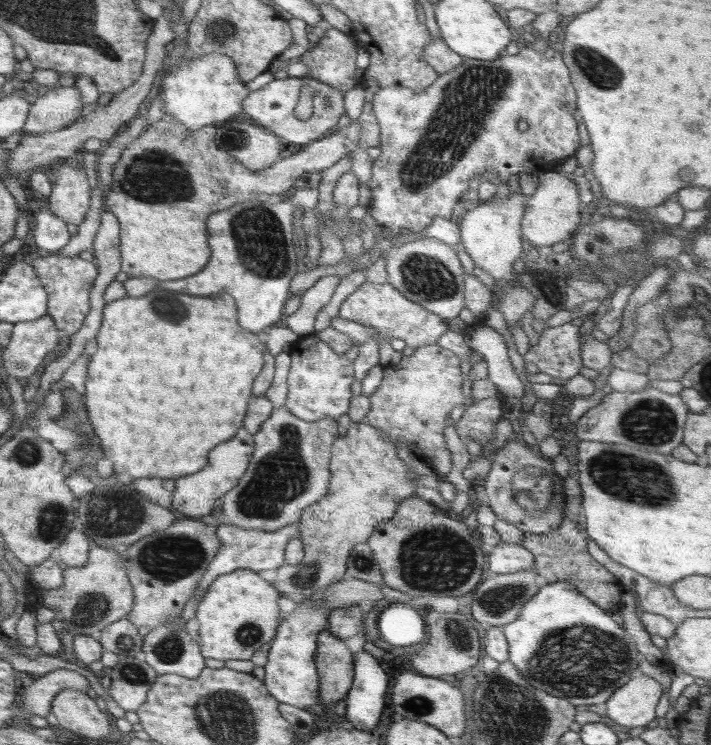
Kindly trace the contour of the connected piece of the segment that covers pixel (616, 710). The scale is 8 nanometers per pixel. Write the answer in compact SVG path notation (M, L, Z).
M637 673L605 702L607 718L629 729L646 726L656 718L662 696L664 691L660 682Z

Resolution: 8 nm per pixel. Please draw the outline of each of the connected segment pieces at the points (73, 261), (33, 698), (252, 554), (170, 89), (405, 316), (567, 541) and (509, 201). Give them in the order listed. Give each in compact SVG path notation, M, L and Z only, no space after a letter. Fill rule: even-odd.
M52 254L47 257L38 257L32 262L41 283L48 291L48 313L54 319L58 330L65 330L67 334L73 335L85 322L88 310L88 294L94 286L94 280L98 276L96 264L92 261L82 260L78 255L73 257Z
M61 668L60 670L56 669L54 671L50 671L45 674L38 680L34 681L31 686L26 686L24 689L24 694L22 695L21 700L22 709L18 709L15 713L15 722L17 722L16 718L25 718L28 720L29 715L34 714L34 716L42 716L45 717L51 712L51 704L54 700L54 697L60 690L64 689L76 689L81 690L82 692L86 692L90 689L91 686L88 680L80 675L77 671L71 671L71 669Z
M299 521L287 524L280 528L280 530L275 530L274 532L245 529L234 524L220 525L217 528L216 535L221 540L221 547L214 555L213 561L206 567L202 578L197 582L193 597L201 600L208 587L218 578L218 575L228 574L238 569L250 569L259 573L262 570L280 568L282 564L285 564L283 556L287 542L299 534Z
M187 47L176 71L167 73L162 79L159 95L164 98L165 114L174 117L179 125L191 133L208 125L230 120L242 110L243 100L248 96L246 83L237 77L236 65L224 54L203 54L196 60L185 60Z
M374 282L362 284L344 299L340 305L338 317L353 320L377 330L377 337L370 340L367 346L360 347L358 356L353 361L355 370L353 375L359 381L368 374L370 368L379 364L378 345L385 338L390 341L393 338L400 338L406 342L406 346L417 349L421 346L436 345L440 337L449 334L445 319L404 298L404 295L388 282L385 284L374 284Z
M569 476L563 480L563 495L565 505L561 525L549 533L524 533L521 545L534 556L534 565L542 582L569 582L576 587L578 592L581 592L582 595L589 598L602 610L605 610L606 613L609 610L610 612L618 612L620 596L622 596L624 587L614 574L604 568L597 560L594 560L587 551L590 538L584 526L578 525L578 518L583 514L583 496L579 480L576 480L574 476Z
M511 193L508 196L494 196L490 201L484 201L477 208L470 210L462 217L459 224L461 241L466 252L474 260L475 266L490 274L498 287L510 286L516 283L516 274L512 265L518 258L523 258L521 231L522 217L526 196L520 193Z

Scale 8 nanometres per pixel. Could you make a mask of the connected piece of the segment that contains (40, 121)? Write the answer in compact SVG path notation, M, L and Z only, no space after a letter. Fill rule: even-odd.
M75 84L72 87L59 86L42 96L35 96L22 128L23 135L40 136L64 129L81 117L83 106Z

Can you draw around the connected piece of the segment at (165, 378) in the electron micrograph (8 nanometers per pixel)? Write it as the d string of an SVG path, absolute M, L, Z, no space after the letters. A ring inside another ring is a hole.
M158 288L144 296L125 297L111 301L103 308L101 327L94 338L95 351L87 366L85 406L90 412L92 426L102 440L104 454L114 462L116 474L130 474L132 478L174 479L194 474L208 464L208 460L206 460L208 450L218 446L218 442L230 440L242 428L242 420L244 420L244 414L246 414L246 408L248 408L248 400L252 398L250 384L254 384L254 378L258 376L258 372L264 366L265 358L263 356L266 346L258 339L256 333L243 329L239 325L237 319L238 307L231 294L220 293L217 296L218 298L194 298L194 296L186 296L186 294L180 294L177 290L170 290L170 288ZM194 418L200 418L200 420L196 420L198 426L232 426L232 428L192 428L192 426L196 426Z

